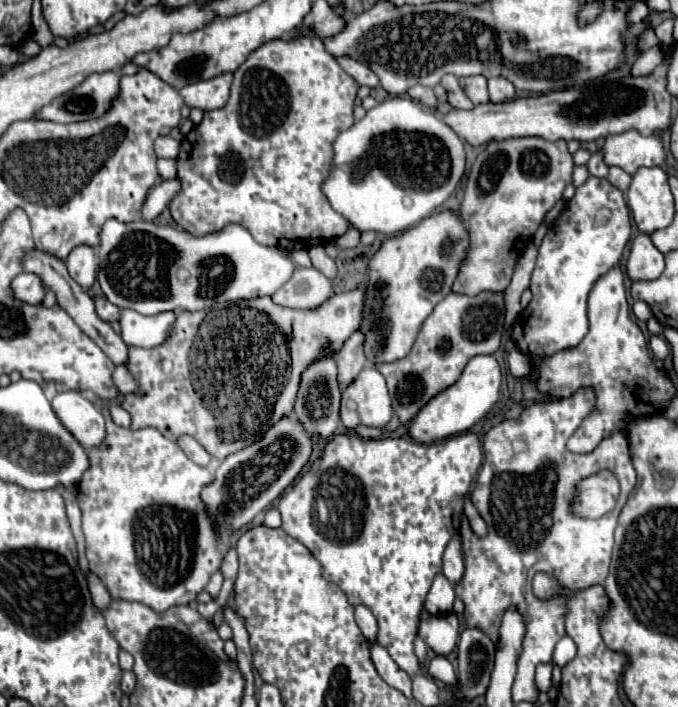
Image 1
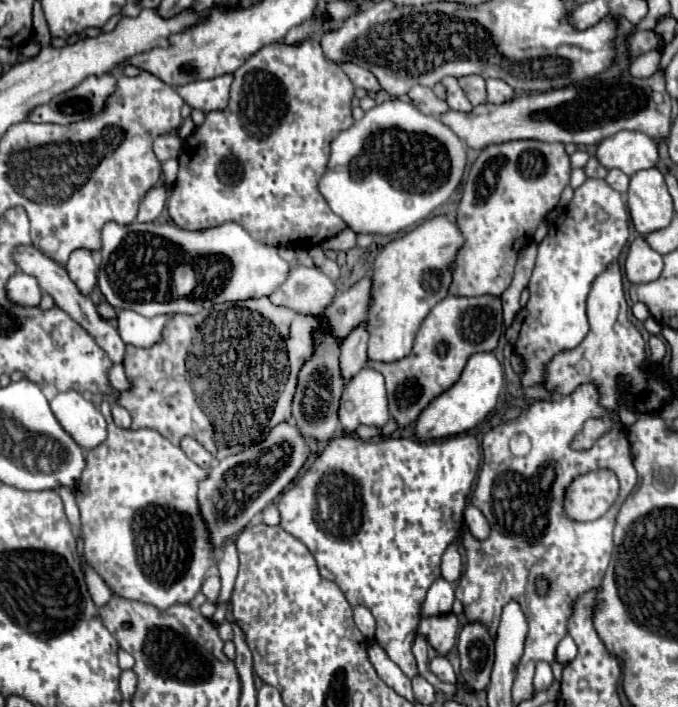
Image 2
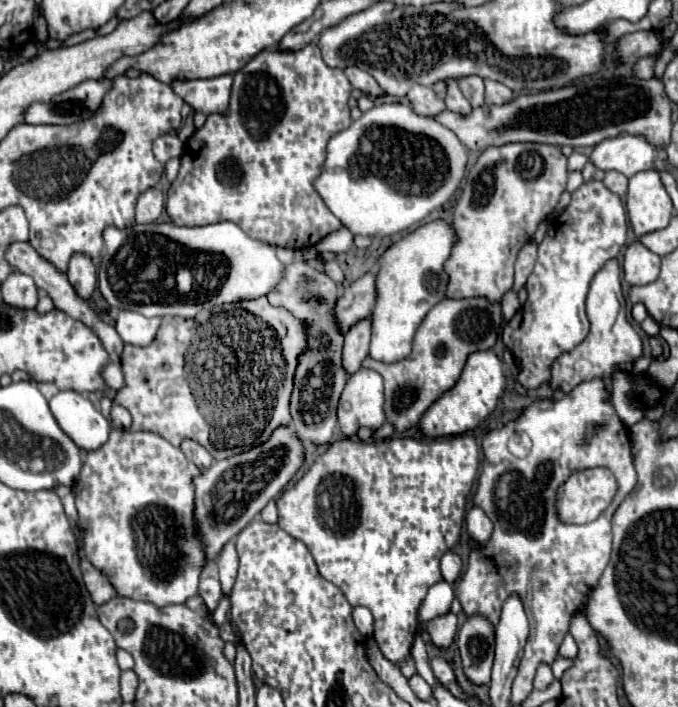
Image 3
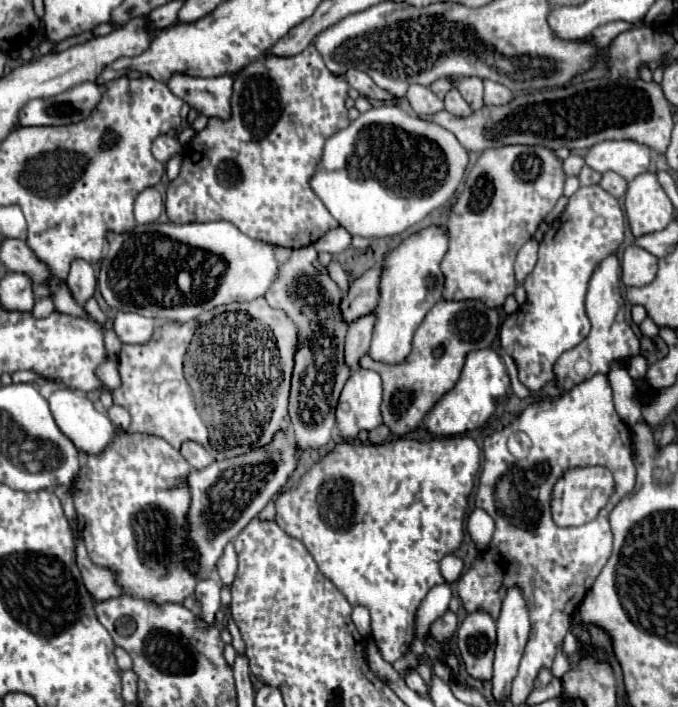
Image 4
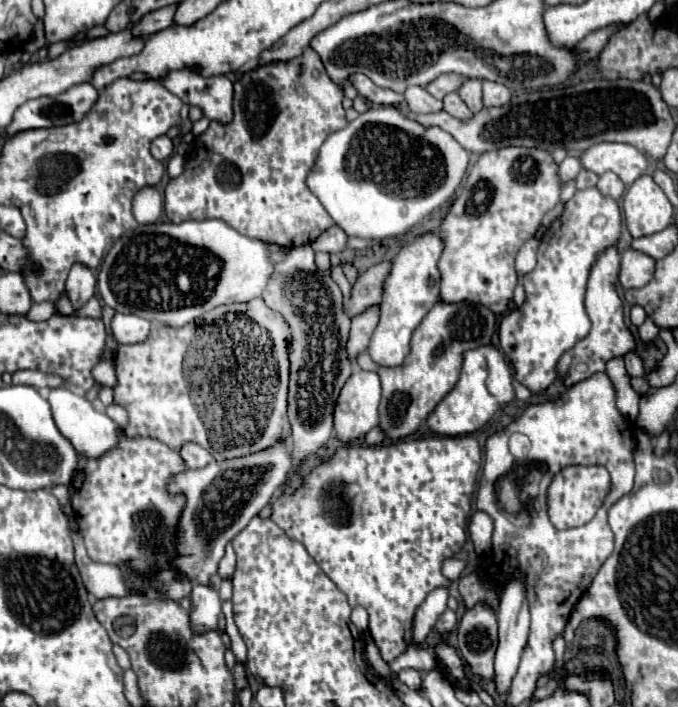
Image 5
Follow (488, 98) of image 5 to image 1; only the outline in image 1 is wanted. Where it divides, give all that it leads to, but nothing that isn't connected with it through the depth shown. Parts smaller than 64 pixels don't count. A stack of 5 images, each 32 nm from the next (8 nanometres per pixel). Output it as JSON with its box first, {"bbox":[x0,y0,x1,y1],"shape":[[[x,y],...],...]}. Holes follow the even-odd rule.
{"bbox":[488,76,516,102],"shape":[[[504,76],[490,78],[488,80],[488,92],[490,92],[490,102],[508,102],[516,96],[514,86]]]}

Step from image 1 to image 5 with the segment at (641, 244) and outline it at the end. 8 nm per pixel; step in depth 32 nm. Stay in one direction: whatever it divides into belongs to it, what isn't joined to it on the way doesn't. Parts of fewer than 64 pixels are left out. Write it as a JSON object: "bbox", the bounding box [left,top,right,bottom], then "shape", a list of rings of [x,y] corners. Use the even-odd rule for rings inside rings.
{"bbox":[620,248,656,290],"shape":[[[634,248],[624,250],[622,262],[620,262],[620,284],[630,290],[630,288],[642,288],[648,284],[654,276],[656,270],[656,260],[644,252],[638,252]]]}

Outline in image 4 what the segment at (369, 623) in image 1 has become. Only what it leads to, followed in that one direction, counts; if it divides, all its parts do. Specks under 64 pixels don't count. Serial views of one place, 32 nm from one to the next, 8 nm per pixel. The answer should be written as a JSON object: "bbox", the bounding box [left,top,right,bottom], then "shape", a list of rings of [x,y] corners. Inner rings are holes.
{"bbox":[351,606,370,634],"shape":[[[363,606],[354,607],[354,612],[351,614],[351,620],[356,624],[360,634],[370,634],[370,612]]]}

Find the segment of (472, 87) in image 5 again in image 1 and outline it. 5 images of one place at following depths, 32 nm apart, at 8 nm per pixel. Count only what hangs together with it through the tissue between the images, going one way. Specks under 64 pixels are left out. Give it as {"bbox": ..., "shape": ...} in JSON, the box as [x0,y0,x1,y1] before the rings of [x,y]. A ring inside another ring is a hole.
{"bbox":[460,76,488,104],"shape":[[[486,76],[460,78],[460,86],[464,88],[464,92],[468,94],[468,98],[470,98],[474,104],[488,102],[488,80],[486,80]]]}

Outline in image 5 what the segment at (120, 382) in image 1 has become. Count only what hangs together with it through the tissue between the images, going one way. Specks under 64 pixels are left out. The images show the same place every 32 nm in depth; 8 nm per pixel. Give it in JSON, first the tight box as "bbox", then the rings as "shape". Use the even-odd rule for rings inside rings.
{"bbox":[94,360,116,388],"shape":[[[104,360],[104,362],[100,362],[100,364],[94,368],[94,376],[96,376],[96,380],[98,380],[102,386],[114,388],[114,386],[116,386],[116,366],[114,366],[114,360]]]}

